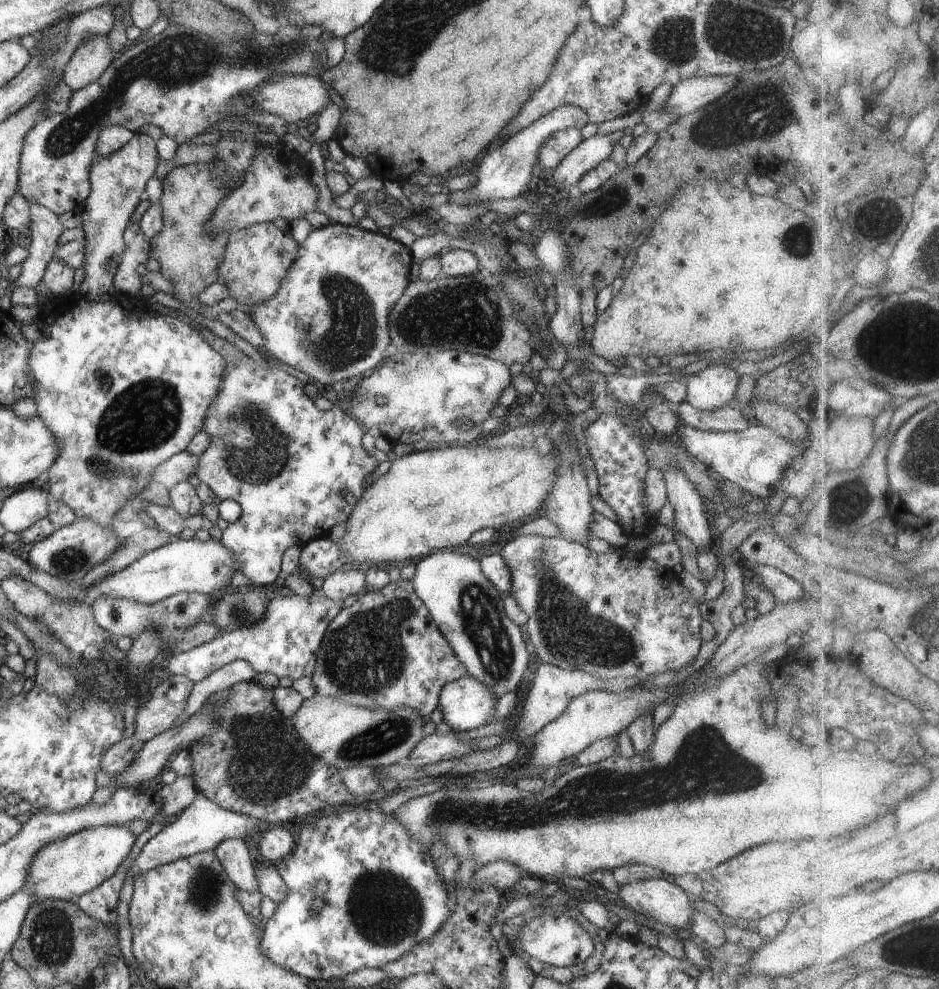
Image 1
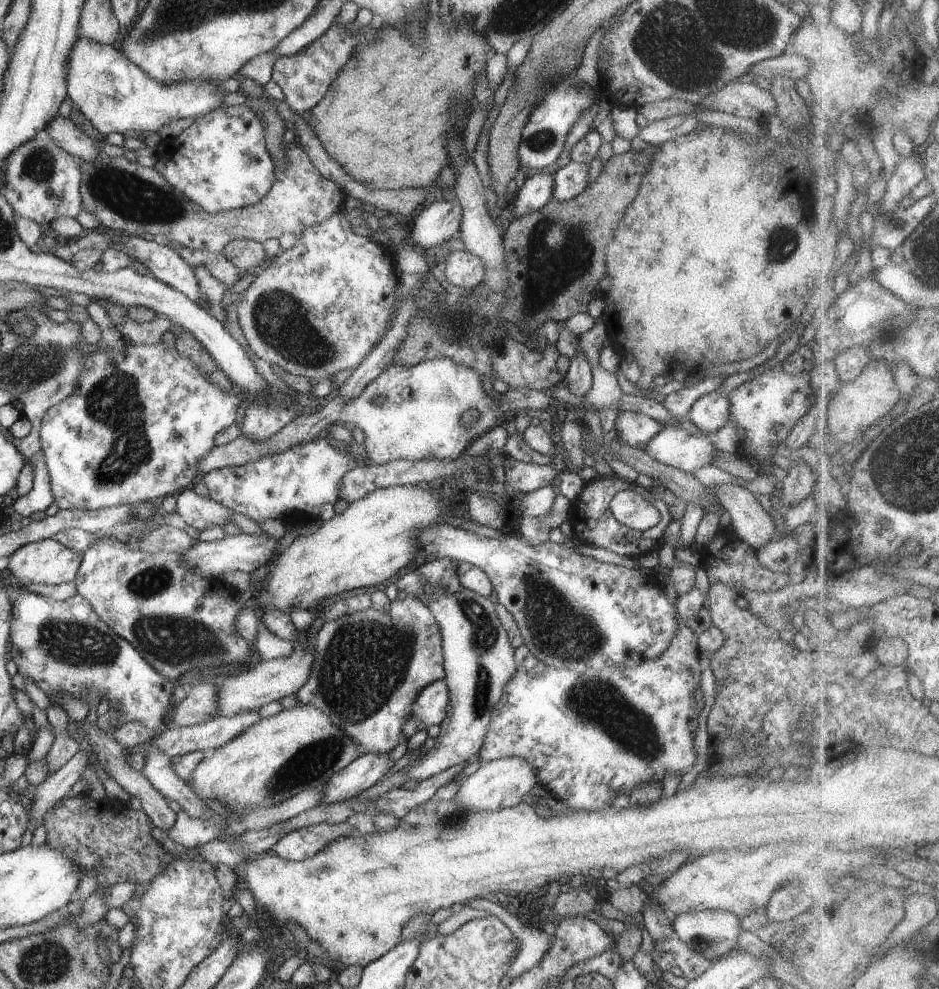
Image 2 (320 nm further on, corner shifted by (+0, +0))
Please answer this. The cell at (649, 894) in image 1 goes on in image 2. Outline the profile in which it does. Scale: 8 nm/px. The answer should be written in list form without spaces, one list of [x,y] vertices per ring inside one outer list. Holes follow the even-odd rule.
[[[688,910],[675,916],[673,930],[694,952],[716,960],[738,949],[741,920],[722,910]]]

